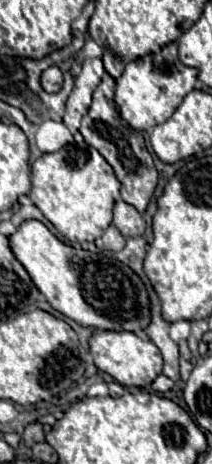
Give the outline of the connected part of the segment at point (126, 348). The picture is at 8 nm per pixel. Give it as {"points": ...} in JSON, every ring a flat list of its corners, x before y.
{"points":[[97,330,89,342,91,356,95,366,115,378,125,388,149,388,151,382,161,374,161,352,157,352,157,346,149,340,141,340,133,332,105,332]]}

